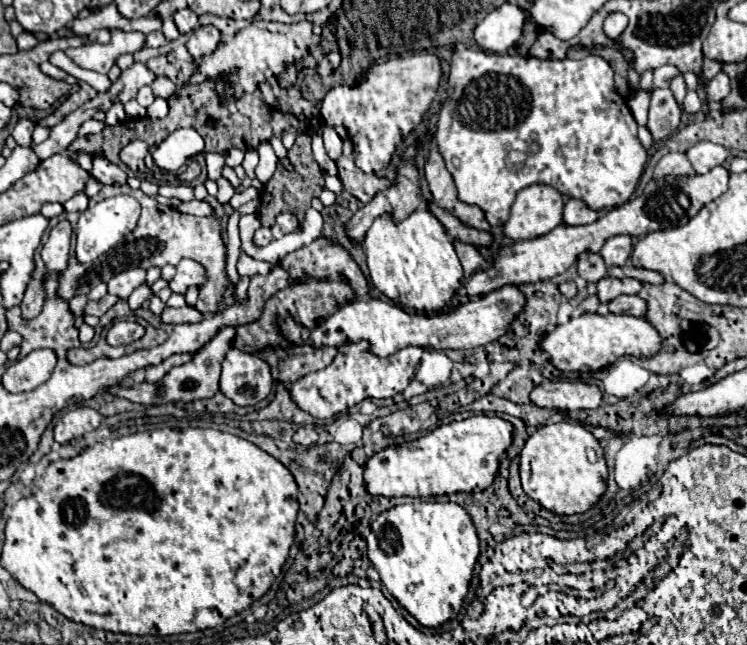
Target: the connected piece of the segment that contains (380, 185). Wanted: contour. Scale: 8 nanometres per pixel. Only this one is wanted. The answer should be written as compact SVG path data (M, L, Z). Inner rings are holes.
M344 141L344 153L336 161L336 165L338 165L338 177L342 181L342 187L362 203L372 201L372 197L376 193L380 193L392 185L390 179L366 174L360 167L356 167L352 141Z

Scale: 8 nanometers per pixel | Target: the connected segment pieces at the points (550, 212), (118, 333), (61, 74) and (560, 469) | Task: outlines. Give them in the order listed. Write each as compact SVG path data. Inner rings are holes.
M530 185L518 191L504 235L520 241L546 235L562 223L564 197L550 185Z
M130 319L130 321L118 321L114 323L110 329L108 329L108 335L106 335L106 341L108 345L112 347L118 347L118 345L126 345L126 343L132 343L136 339L140 339L144 335L144 327Z
M49 61L43 62L41 64L42 71L47 71L47 75L56 79L56 80L63 80L69 84L75 84L78 83L72 75L68 75L66 71L63 71L62 69L52 65ZM47 63L47 68L46 68Z
M560 421L558 425L544 425L528 437L520 453L520 477L522 477L522 489L526 491L526 495L530 495L544 509L558 515L576 515L576 513L588 511L606 493L608 471L606 471L604 453L598 439L594 439L594 435L586 431L582 425Z

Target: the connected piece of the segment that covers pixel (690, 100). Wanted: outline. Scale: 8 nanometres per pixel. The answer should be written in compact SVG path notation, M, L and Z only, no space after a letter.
M688 91L686 99L684 99L684 111L686 113L698 113L700 107L702 107L702 101L700 101L698 93L696 91Z

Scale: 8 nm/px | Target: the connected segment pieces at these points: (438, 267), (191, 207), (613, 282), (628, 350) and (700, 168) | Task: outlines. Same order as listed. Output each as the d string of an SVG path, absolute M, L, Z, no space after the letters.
M416 209L398 225L388 215L378 217L366 233L364 251L368 257L372 285L388 299L416 313L436 313L444 309L462 287L464 271L452 239L446 235L440 221L426 209Z
M190 201L190 203L180 203L176 207L176 211L180 213L188 213L188 215L212 215L212 207L206 201Z
M604 277L598 281L598 299L600 299L600 303L608 305L612 299L616 299L620 295L636 295L640 289L642 289L640 281Z
M588 313L588 315L580 315L576 319L570 319L566 325L558 325L552 333L548 333L542 341L542 349L550 355L550 361L554 363L554 367L558 367L560 371L584 371L586 367L590 371L598 371L604 369L608 365L612 365L618 357L622 355L632 355L632 357L654 357L662 347L662 337L660 333L644 319L644 317L630 317L630 315L614 315L614 313Z
M702 141L702 143L694 145L694 147L690 147L686 155L688 155L692 167L696 169L696 173L704 175L712 167L722 165L726 161L726 157L730 155L730 151L726 147L722 147L722 145L716 145L716 143L710 143L710 141Z

